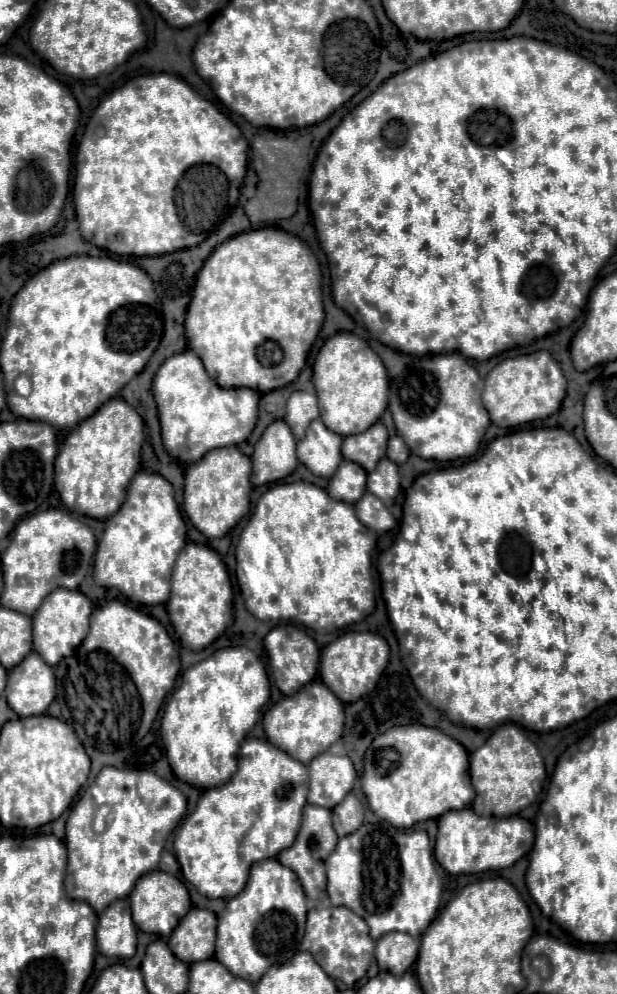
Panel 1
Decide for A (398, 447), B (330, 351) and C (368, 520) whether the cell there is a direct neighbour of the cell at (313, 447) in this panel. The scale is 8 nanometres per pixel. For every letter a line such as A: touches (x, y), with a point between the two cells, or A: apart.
A: apart
B: touches (329, 428)
C: apart

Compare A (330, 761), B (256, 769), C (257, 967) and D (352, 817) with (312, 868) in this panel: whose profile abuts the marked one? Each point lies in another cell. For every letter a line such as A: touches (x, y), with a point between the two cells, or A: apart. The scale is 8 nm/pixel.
A: touches (318, 805)
B: touches (297, 832)
C: touches (297, 877)
D: touches (332, 824)

